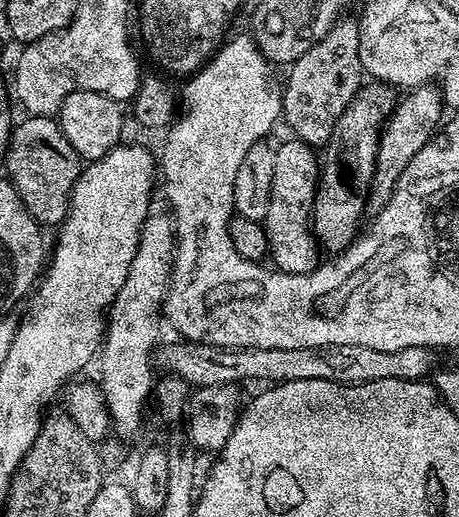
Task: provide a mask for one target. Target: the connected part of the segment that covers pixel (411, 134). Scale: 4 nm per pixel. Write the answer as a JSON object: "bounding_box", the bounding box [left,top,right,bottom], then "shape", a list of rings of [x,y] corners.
{"bounding_box":[367,85,443,212],"shape":[[[426,85],[414,87],[408,92],[405,100],[398,102],[393,108],[382,132],[381,144],[377,146],[377,168],[373,170],[373,184],[369,186],[369,198],[367,207],[370,212],[382,211],[411,157],[419,153],[434,138],[433,130],[440,128],[443,123],[441,119],[441,107],[443,108],[443,92],[440,86]]]}

